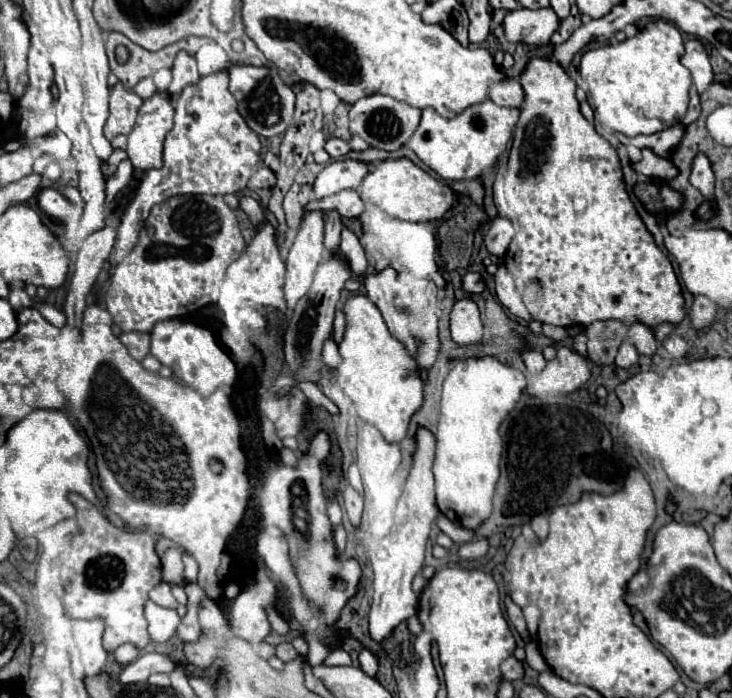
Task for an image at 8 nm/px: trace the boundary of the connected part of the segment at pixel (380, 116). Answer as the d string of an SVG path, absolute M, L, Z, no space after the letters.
M370 95L366 99L360 99L350 107L350 133L362 137L370 147L384 149L384 151L396 151L400 149L410 135L416 131L420 123L420 113L416 107L410 107L408 103L396 101L388 95Z

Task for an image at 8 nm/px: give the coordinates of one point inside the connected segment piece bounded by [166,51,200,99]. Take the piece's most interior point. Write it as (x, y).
(185, 73)

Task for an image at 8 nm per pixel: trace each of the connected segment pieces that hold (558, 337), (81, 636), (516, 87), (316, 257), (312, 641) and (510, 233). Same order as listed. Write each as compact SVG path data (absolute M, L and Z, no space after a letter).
M542 325L542 333L544 333L548 339L552 339L554 343L558 343L558 341L562 341L562 339L568 337L568 331L566 331L566 329L554 327L554 325Z
M102 619L74 621L74 639L86 673L90 677L98 675L108 659L108 653L102 647Z
M502 79L490 85L488 99L504 107L518 107L524 99L524 91L516 79Z
M306 215L286 257L284 301L288 309L294 309L296 303L308 293L314 271L318 263L324 261L324 257L324 219L322 215Z
M308 637L308 645L310 645L308 663L310 663L312 667L316 667L316 665L320 665L320 663L326 659L326 655L330 653L330 649L328 649L320 639L316 639L316 637Z
M496 217L484 237L484 245L486 249L496 255L496 257L502 257L510 245L510 239L514 237L514 229L512 229L512 223L504 217Z

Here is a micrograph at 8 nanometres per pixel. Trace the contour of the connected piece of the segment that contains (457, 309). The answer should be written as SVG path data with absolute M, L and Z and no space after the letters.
M460 299L452 307L450 333L458 345L472 345L482 339L480 311L472 299Z

